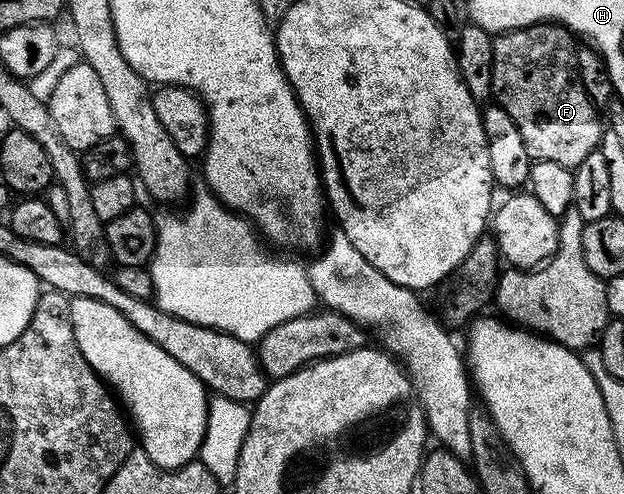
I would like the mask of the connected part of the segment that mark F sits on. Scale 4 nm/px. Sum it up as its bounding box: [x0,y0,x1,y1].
[492,23,602,170]

